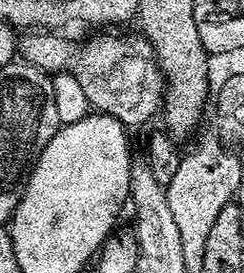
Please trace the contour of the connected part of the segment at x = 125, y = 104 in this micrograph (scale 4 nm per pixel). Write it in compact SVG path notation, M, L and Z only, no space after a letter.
M26 32L20 38L20 54L25 61L30 62L36 68L56 75L61 72L70 73L76 78L81 89L87 96L91 111L107 114L116 120L120 120L127 128L142 126L153 115L159 113L162 105L162 97L165 94L165 78L158 66L158 61L153 56L150 43L141 36L130 36L128 38L117 38L114 32L102 32L99 38L91 42L69 42L61 38L58 32Z

